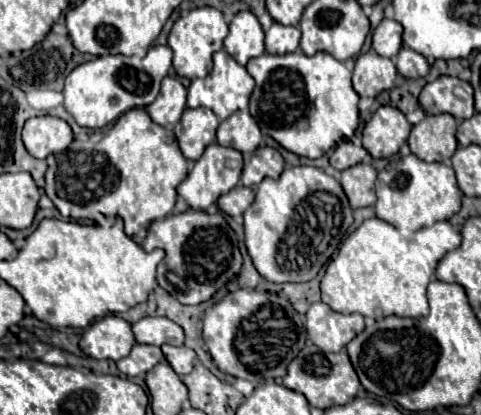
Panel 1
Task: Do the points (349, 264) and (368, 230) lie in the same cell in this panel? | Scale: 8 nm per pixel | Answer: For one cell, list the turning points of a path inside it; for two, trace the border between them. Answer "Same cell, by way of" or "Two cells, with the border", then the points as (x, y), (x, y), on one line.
Same cell, by way of (367, 251)

